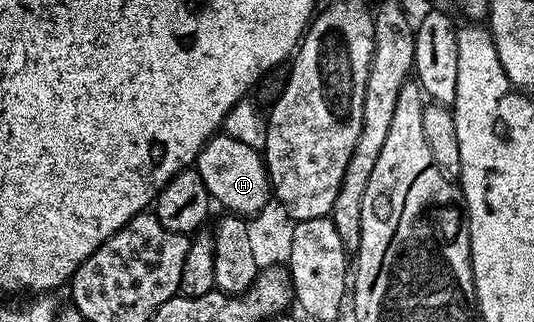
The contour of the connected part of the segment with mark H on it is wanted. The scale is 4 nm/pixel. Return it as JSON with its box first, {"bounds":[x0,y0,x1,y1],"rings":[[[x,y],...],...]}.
{"bounds":[194,132,272,218],"rings":[[[218,132],[204,145],[196,156],[194,168],[202,176],[203,183],[211,196],[211,199],[218,205],[224,206],[224,210],[235,213],[243,218],[255,216],[272,198],[271,182],[268,179],[268,170],[263,162],[263,155],[259,149],[250,147],[240,140],[236,140],[226,133]]]}

